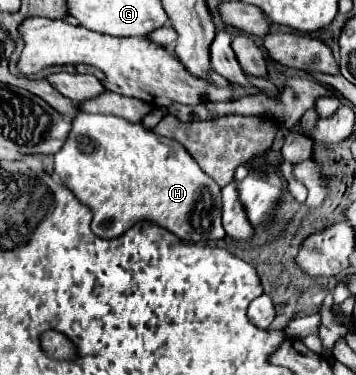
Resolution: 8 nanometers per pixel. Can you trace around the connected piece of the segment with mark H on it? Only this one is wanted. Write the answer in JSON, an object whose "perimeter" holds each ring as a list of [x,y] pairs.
{"perimeter":[[[77,114],[73,128],[63,148],[55,154],[55,172],[61,182],[93,212],[91,230],[101,238],[117,238],[139,220],[153,220],[181,240],[209,242],[225,238],[221,226],[221,188],[205,174],[193,156],[175,140],[147,130],[143,124],[133,124],[119,116]]]}

